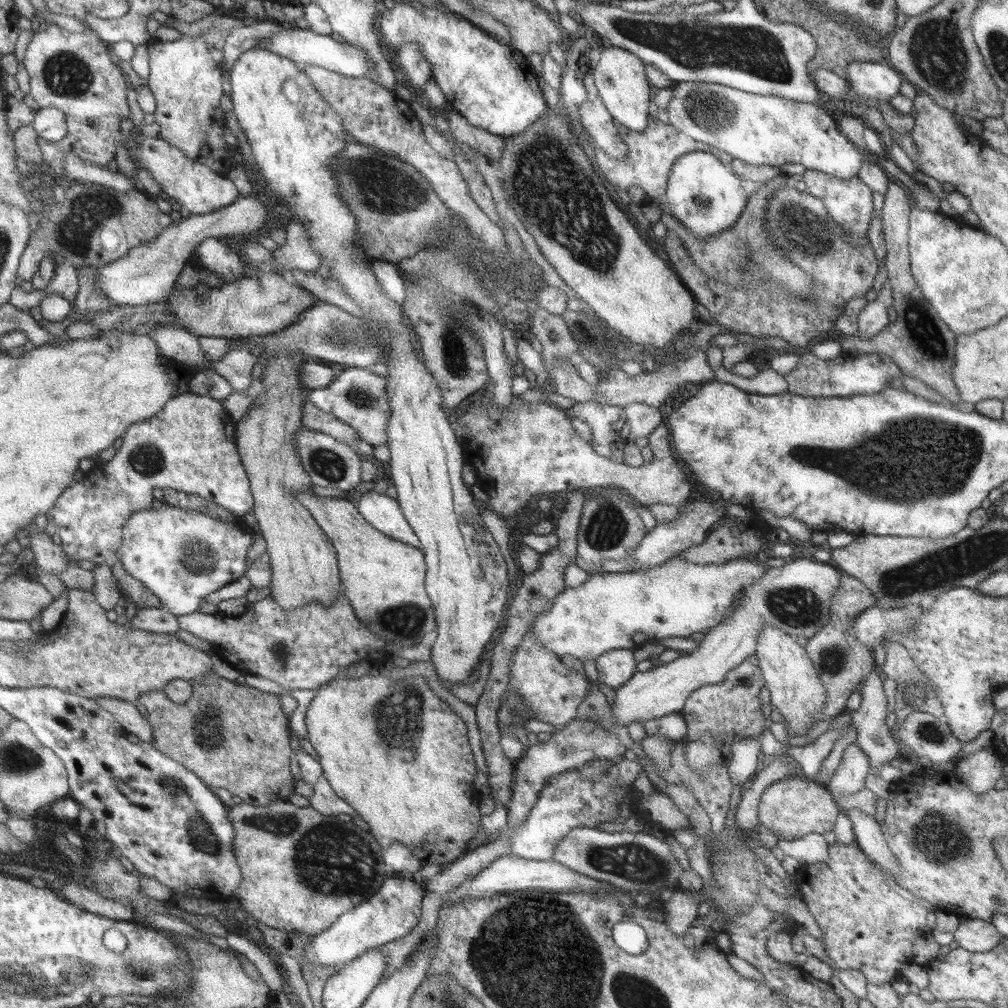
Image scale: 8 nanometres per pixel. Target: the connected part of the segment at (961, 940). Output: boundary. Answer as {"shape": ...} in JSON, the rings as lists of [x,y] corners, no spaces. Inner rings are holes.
{"shape":[[[981,919],[961,922],[953,935],[958,947],[968,949],[970,952],[992,950],[1004,937],[991,922]]]}

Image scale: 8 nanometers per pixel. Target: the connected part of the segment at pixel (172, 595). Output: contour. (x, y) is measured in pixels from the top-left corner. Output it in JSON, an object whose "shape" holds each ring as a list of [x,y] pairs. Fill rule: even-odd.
{"shape":[[[153,499],[153,502],[154,508],[150,506],[135,512],[129,522],[126,522],[122,546],[118,547],[113,563],[118,562],[126,573],[146,584],[146,588],[156,594],[160,602],[176,617],[189,615],[198,610],[202,599],[209,594],[245,576],[248,550],[253,541],[252,533],[242,519],[237,519],[237,523],[230,523],[213,517],[210,513],[163,504],[158,499]]]}

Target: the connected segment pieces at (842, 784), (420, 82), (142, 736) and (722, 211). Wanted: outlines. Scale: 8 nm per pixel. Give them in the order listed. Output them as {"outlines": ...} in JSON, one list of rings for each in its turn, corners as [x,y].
{"outlines":[[[[856,741],[850,743],[842,755],[840,765],[827,784],[834,791],[837,801],[839,794],[861,793],[865,788],[865,779],[871,772],[868,756],[862,753],[862,747]]],[[[402,44],[398,50],[398,64],[405,74],[405,83],[409,88],[425,88],[431,78],[431,66],[416,44]]],[[[102,696],[96,698],[102,708],[108,709],[120,722],[120,725],[128,734],[138,736],[141,741],[152,742],[154,734],[152,724],[136,708],[134,702],[128,702],[119,698]]],[[[696,151],[677,160],[662,200],[667,212],[681,220],[696,237],[708,239],[738,222],[749,197],[742,188],[742,180],[730,166],[718,160],[713,153]]]]}

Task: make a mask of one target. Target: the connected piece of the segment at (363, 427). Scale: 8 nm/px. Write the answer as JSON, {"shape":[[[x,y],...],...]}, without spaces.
{"shape":[[[344,368],[330,386],[307,389],[306,400],[354,428],[364,442],[373,446],[388,444],[388,420],[393,415],[393,406],[390,405],[389,381],[385,376],[374,374],[370,368]]]}

